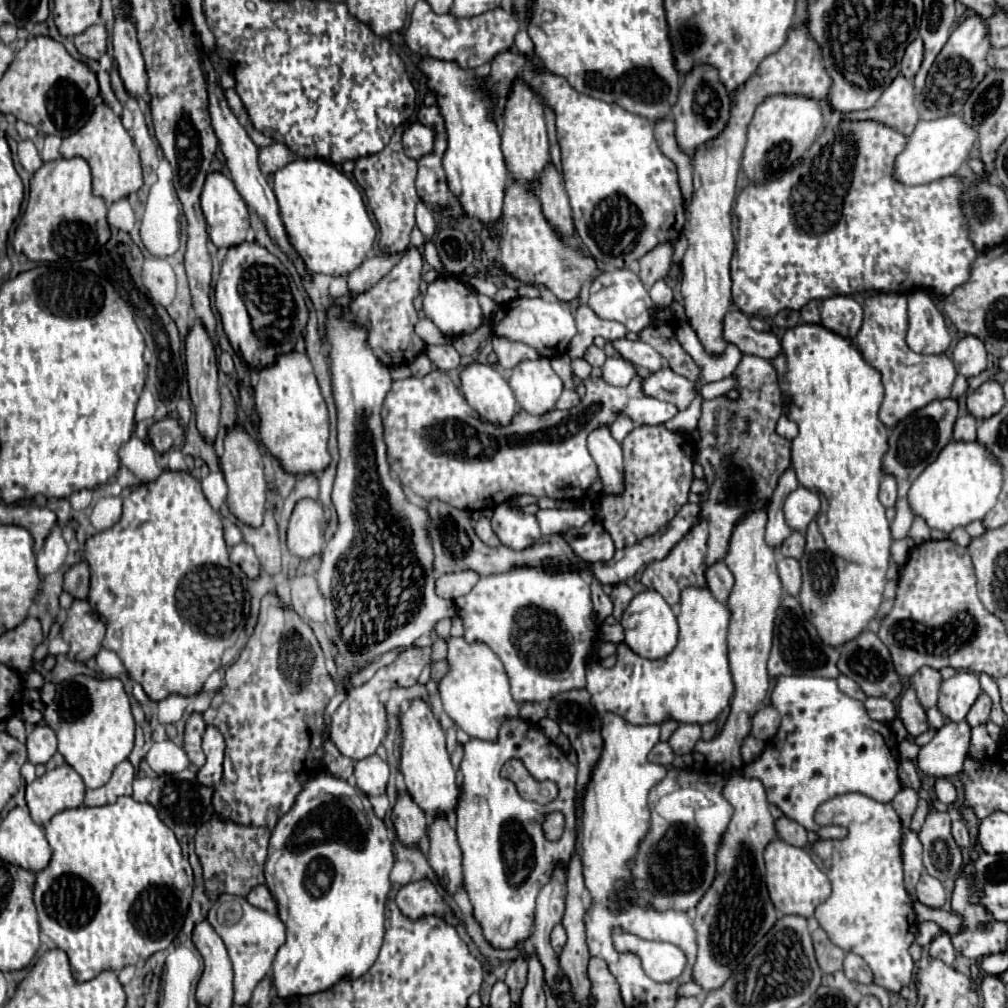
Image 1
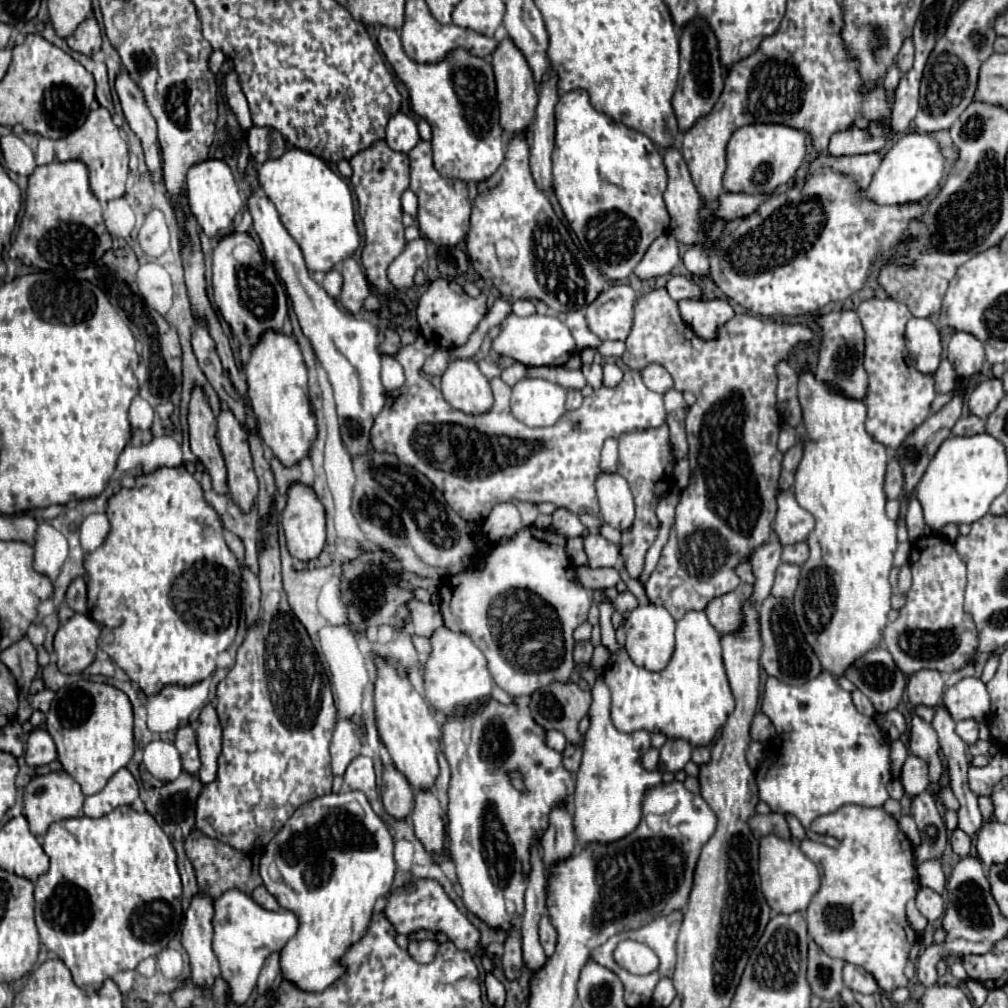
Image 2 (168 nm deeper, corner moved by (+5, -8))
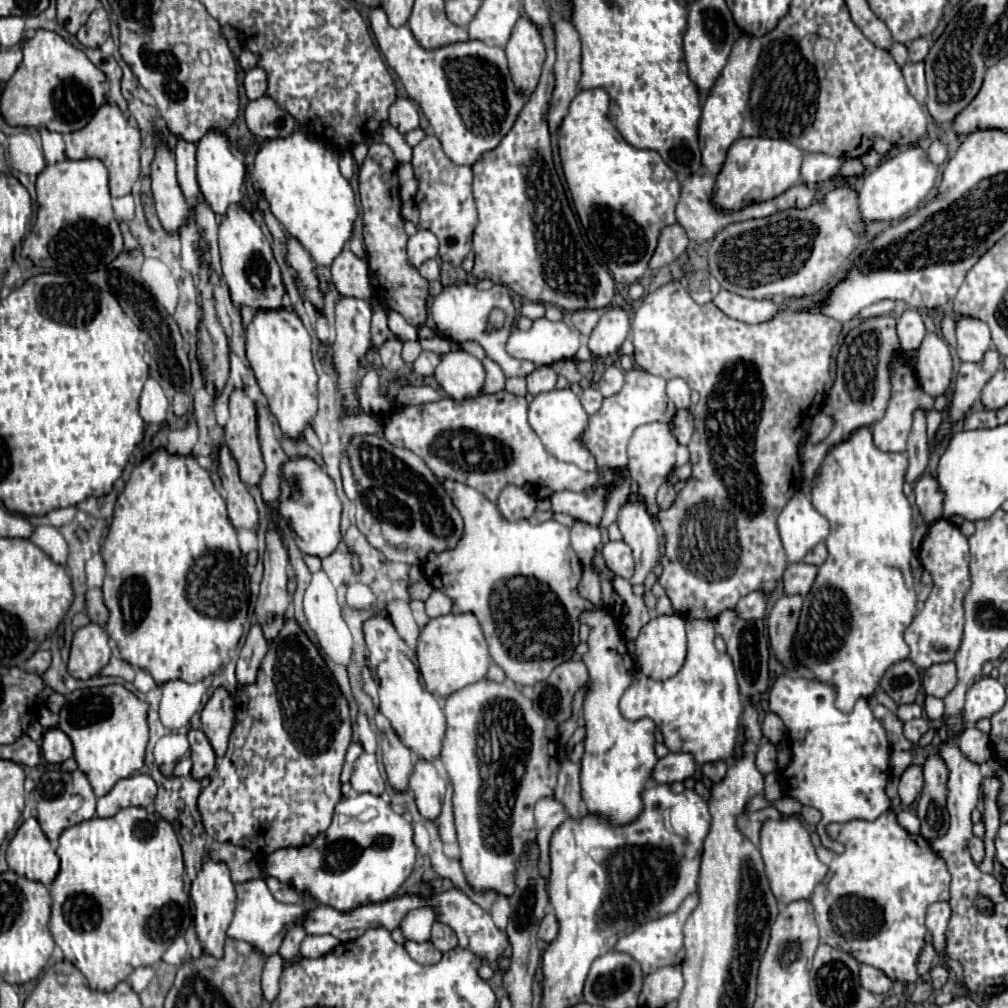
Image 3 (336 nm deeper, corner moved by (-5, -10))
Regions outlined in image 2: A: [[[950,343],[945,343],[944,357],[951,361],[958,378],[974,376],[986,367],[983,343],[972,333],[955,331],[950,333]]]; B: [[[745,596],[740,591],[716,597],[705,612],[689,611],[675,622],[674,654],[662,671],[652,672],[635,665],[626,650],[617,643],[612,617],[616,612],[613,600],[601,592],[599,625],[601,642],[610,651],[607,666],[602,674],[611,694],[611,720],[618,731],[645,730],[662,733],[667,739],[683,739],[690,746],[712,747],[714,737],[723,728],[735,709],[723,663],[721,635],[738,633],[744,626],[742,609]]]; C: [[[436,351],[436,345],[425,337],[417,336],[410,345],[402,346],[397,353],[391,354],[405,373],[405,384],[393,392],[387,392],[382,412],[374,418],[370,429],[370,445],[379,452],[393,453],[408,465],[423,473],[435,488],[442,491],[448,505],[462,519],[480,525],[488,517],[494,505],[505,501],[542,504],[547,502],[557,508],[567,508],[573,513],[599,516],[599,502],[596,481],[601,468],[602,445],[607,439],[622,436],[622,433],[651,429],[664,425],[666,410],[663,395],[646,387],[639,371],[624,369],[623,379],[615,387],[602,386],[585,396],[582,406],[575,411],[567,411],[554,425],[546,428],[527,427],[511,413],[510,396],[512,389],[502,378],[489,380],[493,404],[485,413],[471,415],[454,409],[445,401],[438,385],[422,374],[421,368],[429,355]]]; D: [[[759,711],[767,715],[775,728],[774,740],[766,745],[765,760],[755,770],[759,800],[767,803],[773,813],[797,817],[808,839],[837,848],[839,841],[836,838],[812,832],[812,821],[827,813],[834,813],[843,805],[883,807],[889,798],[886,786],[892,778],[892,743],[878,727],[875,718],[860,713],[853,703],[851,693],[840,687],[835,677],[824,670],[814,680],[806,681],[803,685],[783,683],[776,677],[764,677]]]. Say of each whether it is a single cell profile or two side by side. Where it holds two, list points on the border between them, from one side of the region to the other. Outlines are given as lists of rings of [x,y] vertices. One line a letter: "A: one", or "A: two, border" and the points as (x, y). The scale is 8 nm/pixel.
A: one
B: two, border (705, 612), (707, 620), (721, 634)
C: one
D: one

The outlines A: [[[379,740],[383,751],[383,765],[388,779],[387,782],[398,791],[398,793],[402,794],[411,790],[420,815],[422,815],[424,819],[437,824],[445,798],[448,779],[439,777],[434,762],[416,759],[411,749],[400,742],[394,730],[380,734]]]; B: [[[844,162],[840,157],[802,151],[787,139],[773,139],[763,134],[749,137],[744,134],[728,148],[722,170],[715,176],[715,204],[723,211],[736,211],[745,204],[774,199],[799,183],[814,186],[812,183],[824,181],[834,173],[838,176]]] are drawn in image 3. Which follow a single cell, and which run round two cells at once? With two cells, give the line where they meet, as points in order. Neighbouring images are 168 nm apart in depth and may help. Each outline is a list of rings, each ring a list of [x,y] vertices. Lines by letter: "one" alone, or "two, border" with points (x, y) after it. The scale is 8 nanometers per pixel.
A: two, border (416, 759), (409, 776), (409, 789)
B: two, border (805, 152), (800, 165), (800, 179), (802, 182)

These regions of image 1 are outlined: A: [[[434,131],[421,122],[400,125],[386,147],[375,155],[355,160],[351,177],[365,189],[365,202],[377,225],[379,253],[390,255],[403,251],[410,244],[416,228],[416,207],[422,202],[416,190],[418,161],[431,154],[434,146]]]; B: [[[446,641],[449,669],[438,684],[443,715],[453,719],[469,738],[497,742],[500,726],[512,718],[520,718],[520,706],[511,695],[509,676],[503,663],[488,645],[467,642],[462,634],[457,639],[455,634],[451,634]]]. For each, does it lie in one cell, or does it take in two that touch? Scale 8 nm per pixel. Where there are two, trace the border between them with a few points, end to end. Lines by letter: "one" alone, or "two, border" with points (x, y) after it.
A: two, border (407, 124), (402, 132), (402, 149), (417, 162)
B: one

